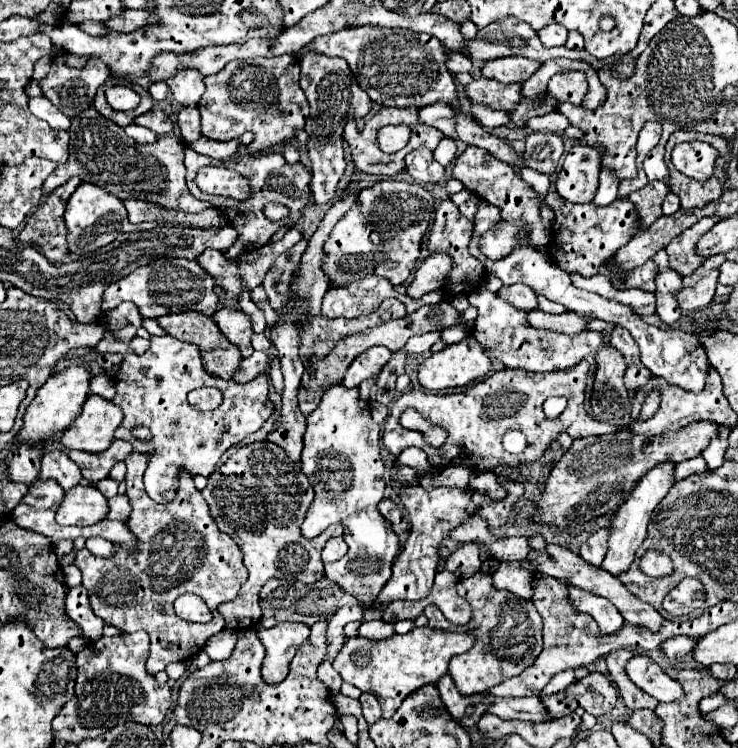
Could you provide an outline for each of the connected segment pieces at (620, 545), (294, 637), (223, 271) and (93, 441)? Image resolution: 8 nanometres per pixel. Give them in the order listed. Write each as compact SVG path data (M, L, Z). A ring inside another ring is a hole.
M665 463L665 465L657 465L653 467L633 489L633 493L629 495L629 499L617 509L615 519L611 521L611 537L609 537L609 551L601 563L603 571L609 571L613 575L621 575L625 573L633 559L635 559L635 551L641 547L645 535L647 535L647 523L649 523L649 515L655 509L655 505L665 497L665 493L669 491L669 487L673 485L673 463Z
M281 623L271 629L257 629L265 647L261 675L267 683L279 683L289 673L289 663L295 657L301 641L309 637L309 627L301 623Z
M289 229L281 241L267 243L267 245L257 247L257 249L253 249L253 251L247 251L247 253L235 257L235 259L227 259L227 257L225 257L221 251L217 251L217 249L205 249L205 251L197 257L197 263L215 279L217 289L219 289L225 297L229 297L229 299L239 299L239 295L241 295L243 289L253 291L257 285L261 285L263 279L265 279L265 273L267 273L269 267L275 263L275 259L277 259L281 253L285 253L287 249L291 249L299 239L301 239L301 233L299 233L297 229Z
M89 395L81 417L77 417L65 433L61 435L61 443L65 449L81 449L89 453L99 453L109 449L113 443L113 435L123 421L121 409L99 397Z

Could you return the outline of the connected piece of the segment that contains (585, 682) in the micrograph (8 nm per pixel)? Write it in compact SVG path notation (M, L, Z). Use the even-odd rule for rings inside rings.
M589 673L567 689L551 697L543 697L543 705L549 709L553 719L569 715L575 707L583 707L587 713L599 717L615 707L617 696L617 689L603 673Z

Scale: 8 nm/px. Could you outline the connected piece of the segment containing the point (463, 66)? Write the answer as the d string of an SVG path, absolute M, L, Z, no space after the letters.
M447 49L447 53L449 53L449 71L453 75L457 75L457 73L471 73L473 63L467 57L461 57L461 53L453 53L449 49Z

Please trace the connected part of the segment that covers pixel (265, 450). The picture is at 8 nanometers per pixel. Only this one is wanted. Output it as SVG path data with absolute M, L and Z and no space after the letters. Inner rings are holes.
M255 441L239 447L209 475L209 483L201 495L219 529L229 533L243 549L245 567L249 571L249 581L241 587L239 595L219 607L227 629L249 629L261 619L259 591L267 579L277 577L315 583L325 577L321 549L331 537L343 535L343 527L331 525L313 539L301 535L301 523L311 505L313 487L299 469L299 463L291 461L279 445Z

